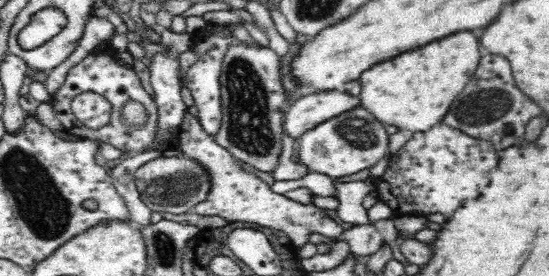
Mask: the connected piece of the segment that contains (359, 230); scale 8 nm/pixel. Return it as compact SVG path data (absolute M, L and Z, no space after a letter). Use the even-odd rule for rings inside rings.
M371 223L354 225L350 230L343 232L340 236L340 240L342 239L349 244L350 253L355 256L374 254L385 244L382 235Z

